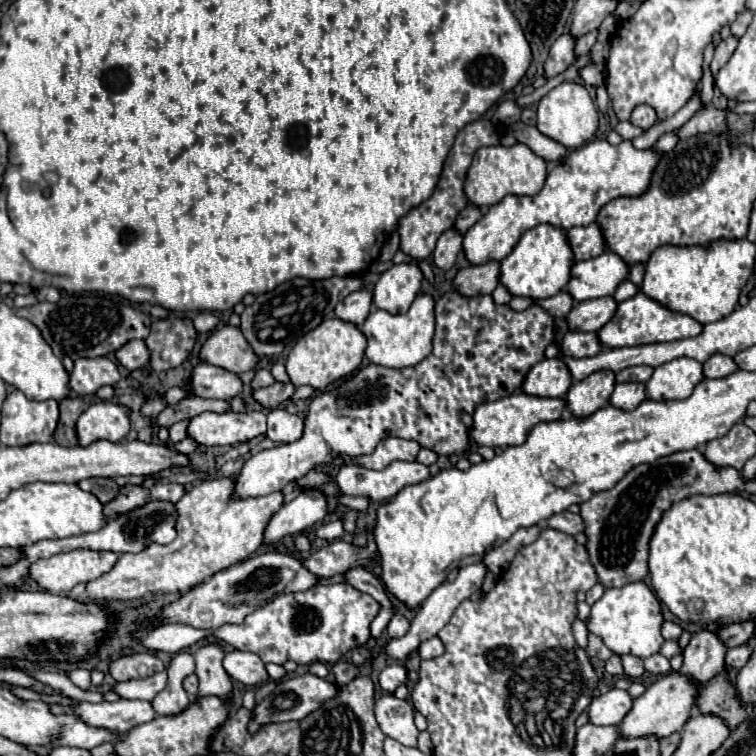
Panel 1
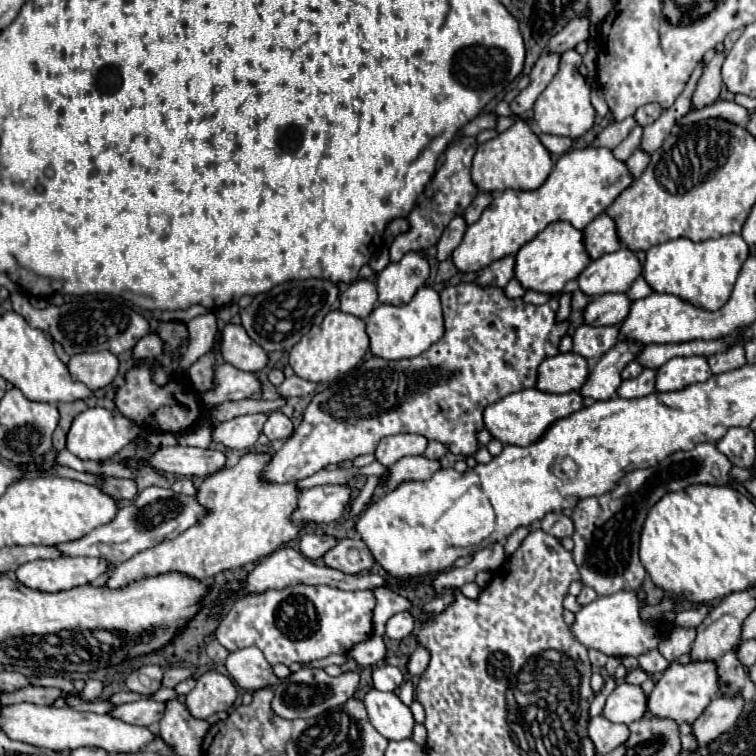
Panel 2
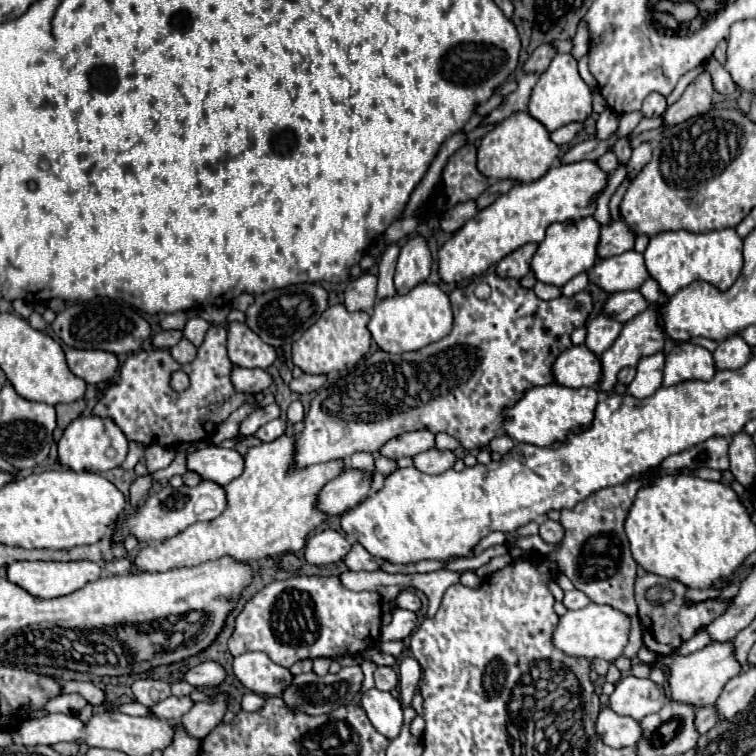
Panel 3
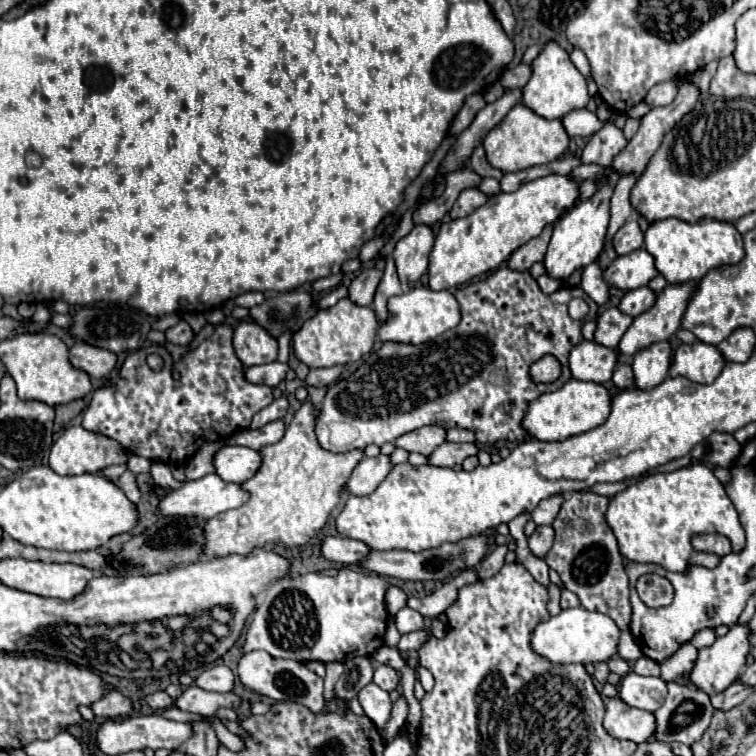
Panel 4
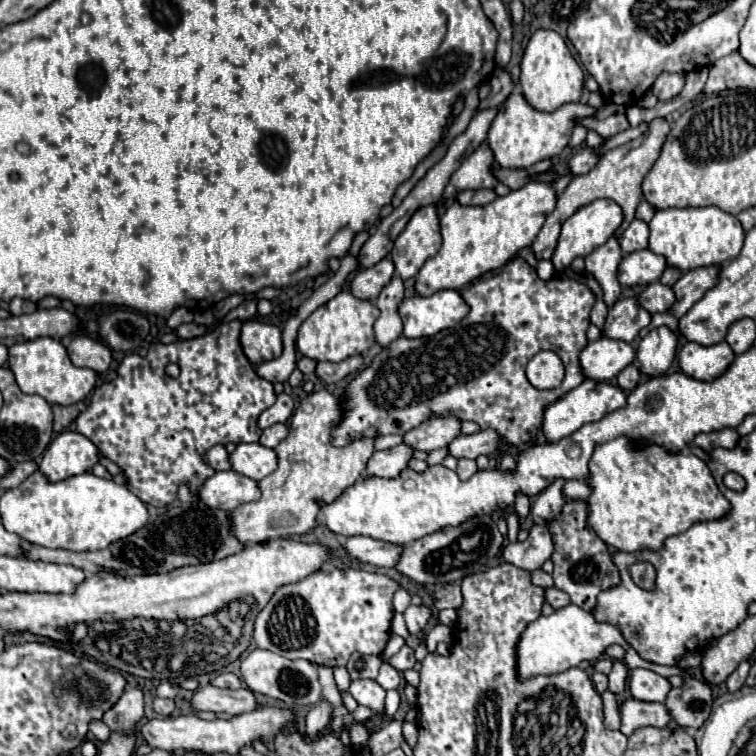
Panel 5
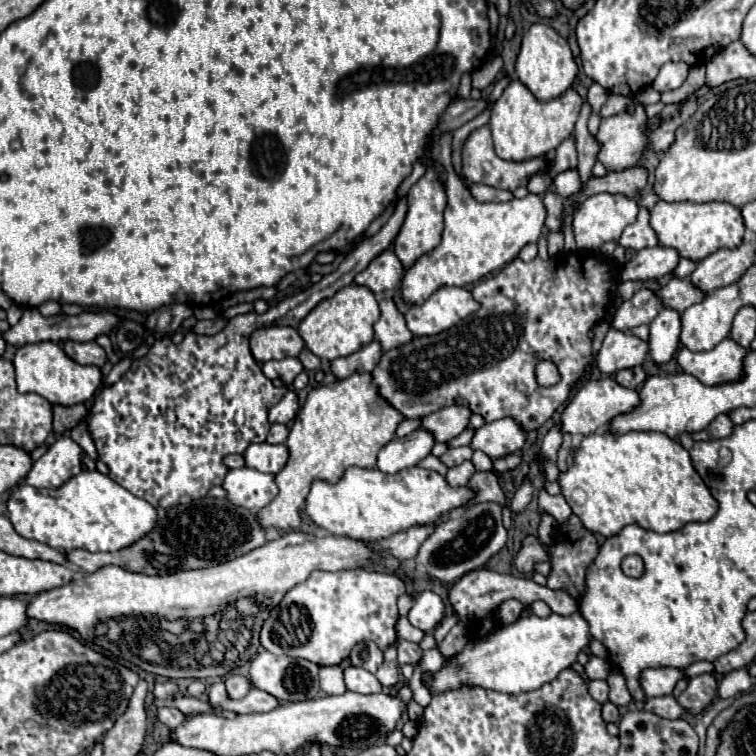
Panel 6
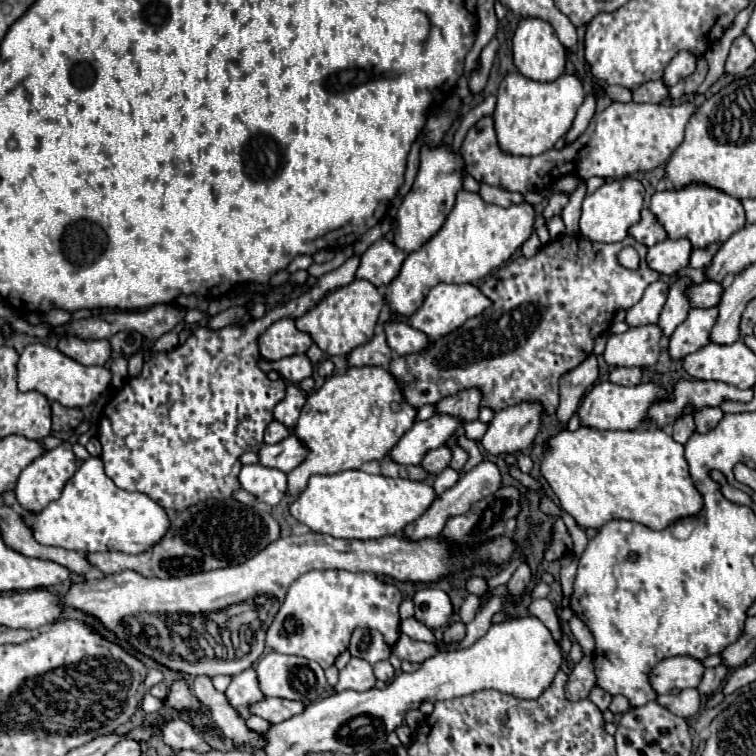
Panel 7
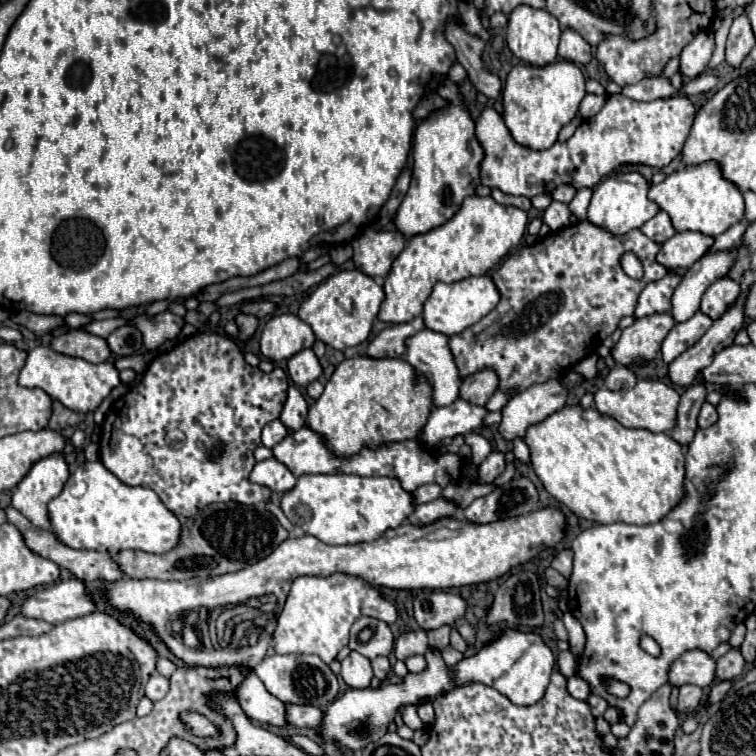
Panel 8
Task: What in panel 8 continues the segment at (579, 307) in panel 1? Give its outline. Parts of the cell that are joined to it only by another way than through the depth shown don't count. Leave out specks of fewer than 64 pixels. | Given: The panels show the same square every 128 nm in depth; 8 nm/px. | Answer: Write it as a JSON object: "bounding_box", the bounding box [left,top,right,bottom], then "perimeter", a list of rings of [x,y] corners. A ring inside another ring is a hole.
{"bounding_box":[700,278,742,320],"perimeter":[[[720,278],[704,292],[700,310],[712,320],[718,320],[738,300],[740,294],[742,294],[742,288],[738,282],[730,278]]]}

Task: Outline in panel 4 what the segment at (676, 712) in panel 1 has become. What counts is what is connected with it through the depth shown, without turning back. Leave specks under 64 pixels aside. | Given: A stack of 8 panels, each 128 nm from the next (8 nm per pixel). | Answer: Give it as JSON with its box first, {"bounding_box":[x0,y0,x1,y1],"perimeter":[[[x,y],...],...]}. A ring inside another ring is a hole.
{"bounding_box":[690,624,750,696],"perimeter":[[[736,624],[734,628],[728,630],[726,636],[716,638],[716,642],[712,646],[700,650],[698,660],[696,660],[696,666],[690,672],[690,680],[700,690],[704,690],[708,696],[718,694],[718,692],[726,690],[740,676],[742,666],[746,666],[748,652],[750,652],[750,630],[748,630],[746,624]]]}

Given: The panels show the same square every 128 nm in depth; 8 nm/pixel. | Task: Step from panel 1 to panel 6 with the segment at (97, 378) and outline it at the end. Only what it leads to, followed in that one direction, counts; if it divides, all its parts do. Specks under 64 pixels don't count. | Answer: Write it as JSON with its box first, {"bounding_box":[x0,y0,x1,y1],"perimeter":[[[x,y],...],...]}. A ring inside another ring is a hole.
{"bounding_box":[62,342,106,368],"perimeter":[[[64,342],[62,348],[78,364],[92,364],[98,368],[106,364],[106,352],[96,342]]]}

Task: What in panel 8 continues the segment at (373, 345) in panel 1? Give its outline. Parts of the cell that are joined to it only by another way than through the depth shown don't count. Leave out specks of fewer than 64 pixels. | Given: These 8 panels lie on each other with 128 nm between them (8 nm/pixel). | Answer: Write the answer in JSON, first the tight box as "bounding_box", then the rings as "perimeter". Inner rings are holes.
{"bounding_box":[424,276,500,336],"perimeter":[[[470,276],[450,284],[438,282],[424,304],[424,322],[426,322],[426,328],[434,332],[454,336],[464,328],[472,326],[474,322],[478,322],[480,318],[484,318],[486,314],[490,314],[490,310],[494,310],[498,302],[500,302],[500,294],[490,276]]]}

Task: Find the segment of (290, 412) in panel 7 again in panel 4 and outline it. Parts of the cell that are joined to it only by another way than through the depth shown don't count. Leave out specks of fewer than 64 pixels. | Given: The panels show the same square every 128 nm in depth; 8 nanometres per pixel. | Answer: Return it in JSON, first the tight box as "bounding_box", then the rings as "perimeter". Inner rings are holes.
{"bounding_box":[250,396,288,428],"perimeter":[[[282,396],[282,398],[278,398],[278,400],[274,400],[270,406],[262,408],[262,410],[252,418],[250,428],[262,428],[262,426],[266,426],[268,422],[274,422],[274,420],[284,418],[286,412],[288,412],[288,400],[286,400],[286,396]]]}

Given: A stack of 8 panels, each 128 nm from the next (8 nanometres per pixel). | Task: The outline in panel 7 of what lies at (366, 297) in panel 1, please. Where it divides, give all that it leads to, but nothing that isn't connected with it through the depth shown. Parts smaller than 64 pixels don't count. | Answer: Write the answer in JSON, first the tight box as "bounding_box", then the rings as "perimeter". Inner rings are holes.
{"bounding_box":[356,238,404,286],"perimeter":[[[380,238],[374,244],[370,244],[360,256],[356,278],[370,280],[374,286],[386,286],[398,276],[404,258],[404,250],[400,250],[394,242]]]}

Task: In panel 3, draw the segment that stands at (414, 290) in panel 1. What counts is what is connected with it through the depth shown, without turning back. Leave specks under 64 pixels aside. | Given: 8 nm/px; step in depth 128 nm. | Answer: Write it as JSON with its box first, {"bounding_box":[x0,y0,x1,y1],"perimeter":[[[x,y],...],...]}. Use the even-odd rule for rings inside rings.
{"bounding_box":[394,236,432,294],"perimeter":[[[416,236],[410,238],[402,248],[396,264],[396,274],[394,274],[394,284],[398,294],[406,294],[420,282],[424,282],[430,274],[432,266],[432,254],[428,248],[426,238]]]}

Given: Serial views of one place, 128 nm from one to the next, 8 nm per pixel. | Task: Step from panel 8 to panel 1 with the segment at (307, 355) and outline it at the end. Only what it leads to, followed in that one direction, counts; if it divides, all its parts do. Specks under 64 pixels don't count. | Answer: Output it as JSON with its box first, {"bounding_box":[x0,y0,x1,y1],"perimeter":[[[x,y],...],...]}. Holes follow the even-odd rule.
{"bounding_box":[192,364,242,400],"perimeter":[[[198,364],[192,370],[192,388],[200,398],[230,400],[242,392],[242,380],[238,374],[222,370],[212,364]]]}

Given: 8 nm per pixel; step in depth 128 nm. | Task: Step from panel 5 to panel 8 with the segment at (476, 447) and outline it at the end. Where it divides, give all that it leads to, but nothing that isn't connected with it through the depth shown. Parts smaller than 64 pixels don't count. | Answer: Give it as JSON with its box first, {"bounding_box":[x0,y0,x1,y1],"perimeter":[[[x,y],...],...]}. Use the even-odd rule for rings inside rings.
{"bounding_box":[500,378,568,440],"perimeter":[[[554,378],[554,382],[542,382],[538,386],[530,386],[530,390],[522,390],[516,394],[502,410],[500,434],[506,440],[522,438],[530,424],[538,424],[556,410],[566,404],[568,388],[562,378]]]}

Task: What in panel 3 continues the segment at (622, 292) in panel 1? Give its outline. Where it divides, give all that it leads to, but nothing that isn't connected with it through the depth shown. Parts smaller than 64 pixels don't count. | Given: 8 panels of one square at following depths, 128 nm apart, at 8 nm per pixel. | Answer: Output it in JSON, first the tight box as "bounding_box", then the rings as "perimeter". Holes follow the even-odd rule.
{"bounding_box":[640,278,662,304],"perimeter":[[[648,278],[648,280],[640,286],[640,292],[644,294],[644,298],[646,298],[650,304],[658,302],[658,300],[660,300],[660,296],[662,296],[660,286],[658,286],[658,282],[654,282],[654,278]]]}

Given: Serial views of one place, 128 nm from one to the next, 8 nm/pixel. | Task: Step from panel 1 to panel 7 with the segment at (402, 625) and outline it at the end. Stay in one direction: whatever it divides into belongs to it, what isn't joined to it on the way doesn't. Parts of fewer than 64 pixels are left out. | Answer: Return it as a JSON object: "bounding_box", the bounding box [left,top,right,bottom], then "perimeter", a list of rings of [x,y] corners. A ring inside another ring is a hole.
{"bounding_box":[414,588,454,630],"perimeter":[[[424,588],[416,592],[414,606],[416,606],[414,618],[424,626],[428,626],[430,630],[444,628],[450,622],[450,616],[454,612],[448,594],[438,588]]]}

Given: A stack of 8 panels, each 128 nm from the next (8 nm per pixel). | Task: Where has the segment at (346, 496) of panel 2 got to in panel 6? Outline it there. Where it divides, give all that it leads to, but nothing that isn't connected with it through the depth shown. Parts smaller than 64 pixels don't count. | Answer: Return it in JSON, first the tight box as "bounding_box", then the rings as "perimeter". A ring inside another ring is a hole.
{"bounding_box":[376,430,434,474],"perimeter":[[[414,430],[412,434],[404,438],[394,438],[390,440],[378,454],[376,468],[386,472],[386,474],[396,474],[404,468],[416,466],[420,460],[424,460],[434,446],[434,434],[428,430]]]}

